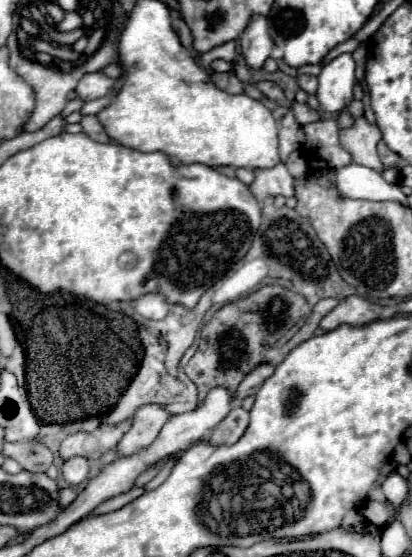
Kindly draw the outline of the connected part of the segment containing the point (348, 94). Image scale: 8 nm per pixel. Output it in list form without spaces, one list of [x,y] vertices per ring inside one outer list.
[[[341,54],[323,66],[319,74],[317,100],[323,112],[341,112],[353,102],[355,60],[351,54]]]

